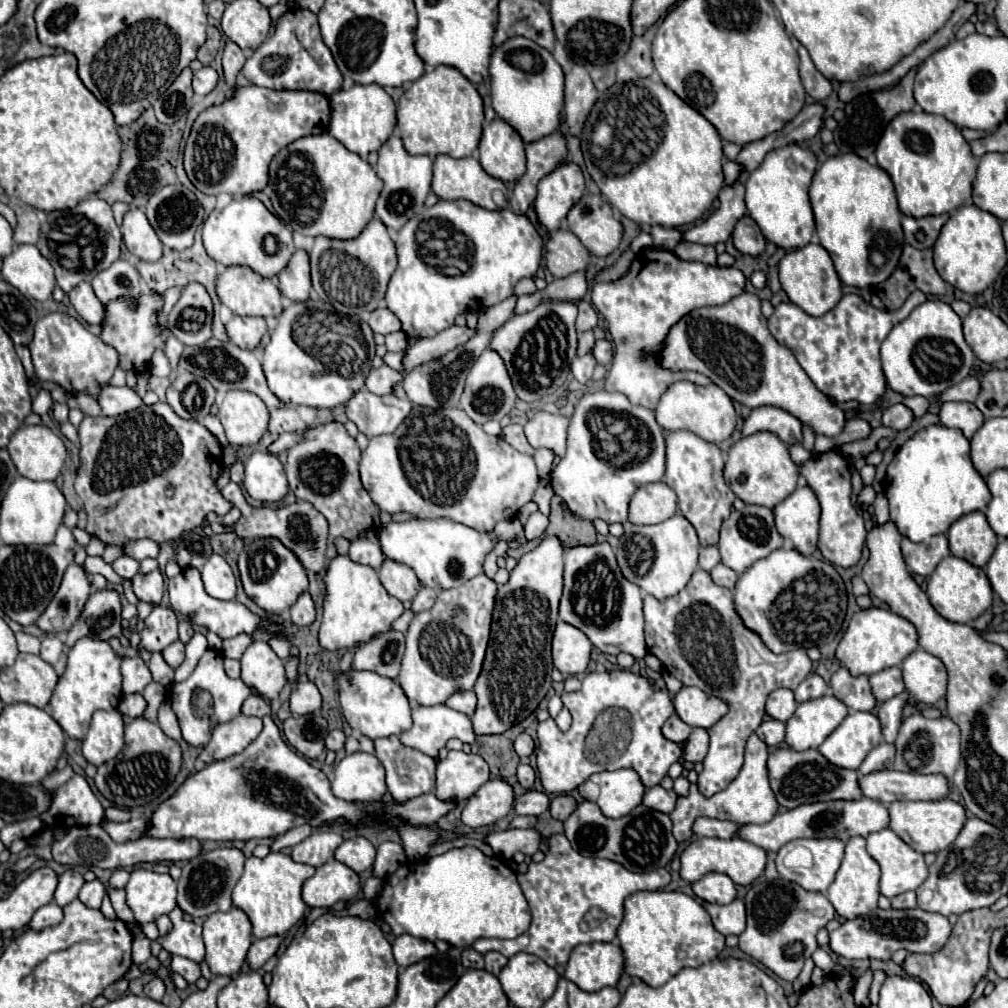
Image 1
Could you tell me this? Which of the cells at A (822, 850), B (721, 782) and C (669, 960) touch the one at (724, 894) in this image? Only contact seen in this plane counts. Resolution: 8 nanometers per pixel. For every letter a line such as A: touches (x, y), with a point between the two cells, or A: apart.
A: apart
B: apart
C: touches (696, 896)

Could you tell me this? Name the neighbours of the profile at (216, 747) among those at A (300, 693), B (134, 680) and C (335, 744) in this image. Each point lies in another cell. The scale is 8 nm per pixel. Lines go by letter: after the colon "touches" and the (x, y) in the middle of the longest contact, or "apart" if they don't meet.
A: apart
B: apart
C: apart

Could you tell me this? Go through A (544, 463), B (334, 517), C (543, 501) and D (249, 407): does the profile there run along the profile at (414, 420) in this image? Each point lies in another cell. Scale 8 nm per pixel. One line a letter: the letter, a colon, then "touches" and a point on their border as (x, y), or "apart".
A: touches (536, 468)
B: touches (364, 486)
C: touches (535, 490)
D: apart

